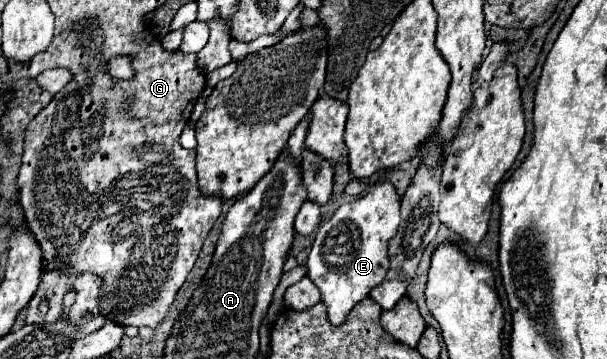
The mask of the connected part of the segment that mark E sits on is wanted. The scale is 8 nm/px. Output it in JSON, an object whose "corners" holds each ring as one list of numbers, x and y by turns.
{"corners":[[385,180,373,184,369,192,355,202,341,204,333,216,321,224,307,258,307,276,321,290,321,300,327,306,331,324,341,324,351,308,363,300,371,288,383,282,389,268,387,242,397,234,399,222,397,190]]}

